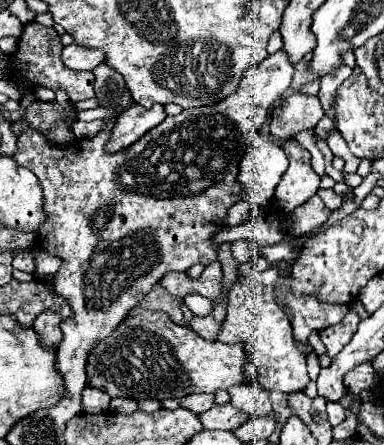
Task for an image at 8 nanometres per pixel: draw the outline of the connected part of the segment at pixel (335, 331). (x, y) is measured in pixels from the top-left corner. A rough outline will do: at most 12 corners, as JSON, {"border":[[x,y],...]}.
{"border":[[353,308],[329,326],[321,340],[327,356],[337,356],[357,332],[359,316]]}

